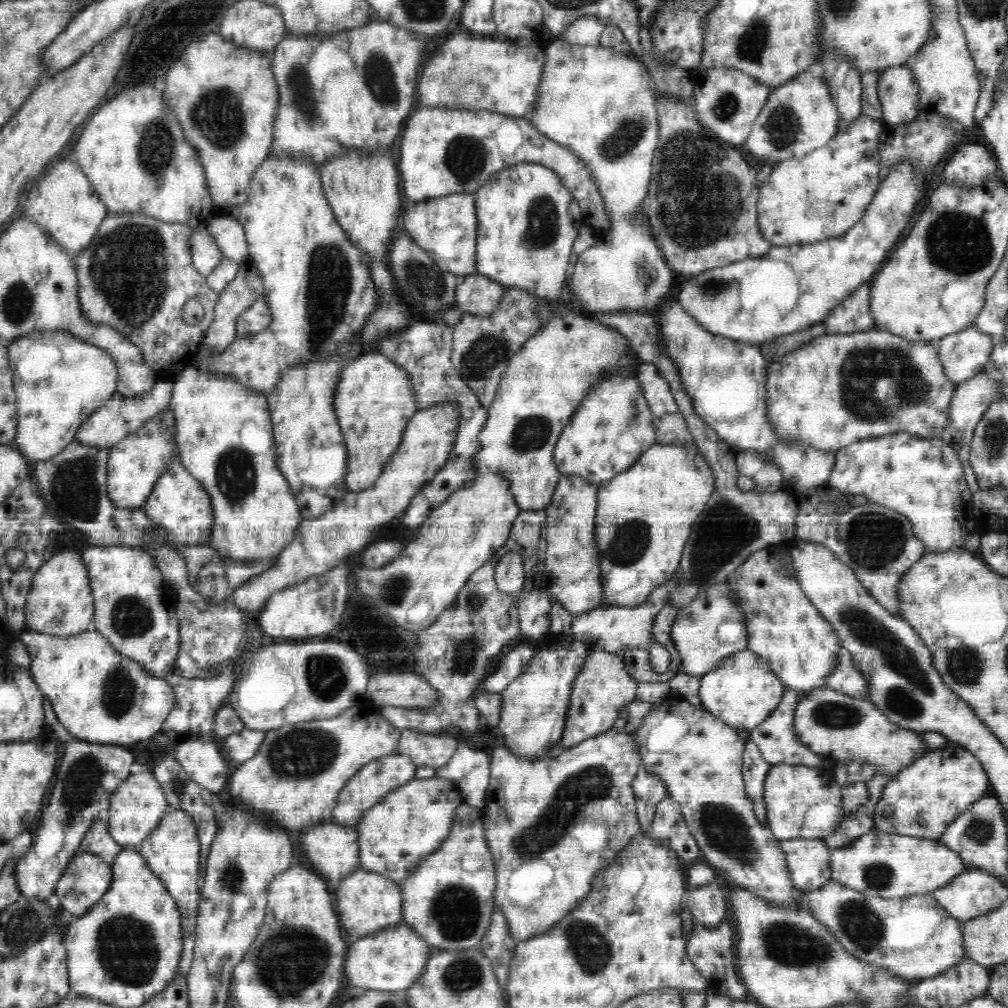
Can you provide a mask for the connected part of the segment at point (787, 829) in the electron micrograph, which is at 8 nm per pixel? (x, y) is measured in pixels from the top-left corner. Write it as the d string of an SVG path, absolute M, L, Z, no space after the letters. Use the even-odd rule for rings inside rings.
M786 763L771 765L770 772L766 776L763 795L767 810L766 825L770 827L774 838L778 841L810 838L824 840L826 836L833 835L840 822L848 818L843 810L842 788L832 776L824 776L820 767Z

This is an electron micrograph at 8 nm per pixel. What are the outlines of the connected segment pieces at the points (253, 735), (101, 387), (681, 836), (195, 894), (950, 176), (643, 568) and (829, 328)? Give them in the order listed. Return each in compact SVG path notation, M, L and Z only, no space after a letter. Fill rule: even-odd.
M245 728L240 732L228 735L224 740L224 752L228 752L227 764L234 771L240 764L250 760L258 752L260 744L264 742L266 731Z
M34 331L16 337L7 349L14 373L17 406L14 447L26 459L46 460L60 454L74 441L82 424L117 393L118 369L112 357L104 349L84 342L68 331ZM24 358L30 360L32 366L42 366L40 362L46 362L50 376L42 380L22 378L16 370L20 370Z
M670 796L656 807L651 827L646 832L654 841L666 842L682 862L691 862L700 856L697 841L693 838L681 811L681 804Z
M169 805L158 828L148 836L147 840L142 841L138 850L147 860L152 873L160 878L168 893L176 900L181 916L195 920L199 906L201 847L192 817L187 812Z
M958 146L944 168L944 183L979 187L996 169L996 160L984 146Z
M656 443L652 445L648 450L644 451L640 458L636 460L634 464L628 470L620 472L619 475L614 476L612 480L601 483L599 485L598 503L596 510L596 547L598 547L598 557L600 557L600 579L602 579L602 589L604 589L604 598L602 598L602 606L614 605L614 606L638 606L643 602L646 602L648 595L659 586L662 586L665 582L671 579L673 573L676 572L680 564L680 560L683 554L683 548L688 542L692 530L692 524L702 514L704 506L710 501L712 494L714 493L714 475L712 469L708 466L708 463L704 460L704 455L700 453L700 449L694 445L687 445L687 443L674 444L670 443Z
M872 282L860 285L842 304L830 311L822 321L826 325L826 333L851 333L867 331L874 326L870 312L870 286Z

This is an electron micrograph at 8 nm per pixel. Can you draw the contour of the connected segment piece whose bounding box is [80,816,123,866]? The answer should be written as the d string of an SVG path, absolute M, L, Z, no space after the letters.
M103 816L96 818L94 824L88 829L84 841L81 842L80 853L92 852L92 854L100 856L104 859L104 862L111 866L122 849L112 839L108 822Z

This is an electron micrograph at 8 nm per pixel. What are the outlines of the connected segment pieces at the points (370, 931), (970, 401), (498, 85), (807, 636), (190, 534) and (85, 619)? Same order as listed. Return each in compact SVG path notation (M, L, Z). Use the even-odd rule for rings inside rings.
M356 870L340 882L335 894L344 942L356 942L360 937L374 935L402 921L403 895L399 883L376 872Z
M980 373L974 376L972 379L966 380L964 383L960 383L957 386L956 393L954 394L952 404L950 404L949 422L947 428L941 437L957 452L959 459L963 463L963 472L965 473L965 479L967 485L972 494L978 492L979 484L974 474L972 465L969 462L971 442L973 440L973 434L976 426L980 423L980 420L986 412L986 408L990 406L993 401L998 401L1003 398L1001 387L998 385L997 380L990 378L986 374Z
M462 30L434 49L434 54L421 69L416 98L422 106L456 104L456 99L449 96L452 94L452 88L475 82L481 86L483 99L473 106L474 111L486 109L511 117L524 117L534 110L534 104L538 100L540 80L546 62L545 49L554 39L554 36L548 38L542 35L533 41L529 39L529 43L524 45L524 42L519 40L482 38L482 35L476 36Z
M767 548L756 550L730 574L726 583L734 591L736 605L740 605L746 619L747 648L768 661L772 672L787 688L805 694L826 687L826 680L836 666L840 639L804 594L800 583L787 572L781 556L778 560Z
M174 452L172 462L156 482L155 488L146 500L144 513L160 527L164 538L173 545L206 545L208 538L212 536L214 511L211 496L199 480L186 472L179 453Z
M74 550L60 552L40 567L32 580L24 615L26 615L28 631L49 636L68 638L92 630L94 597L90 591L88 567L82 561L81 552L74 552ZM56 619L60 624L56 624Z

